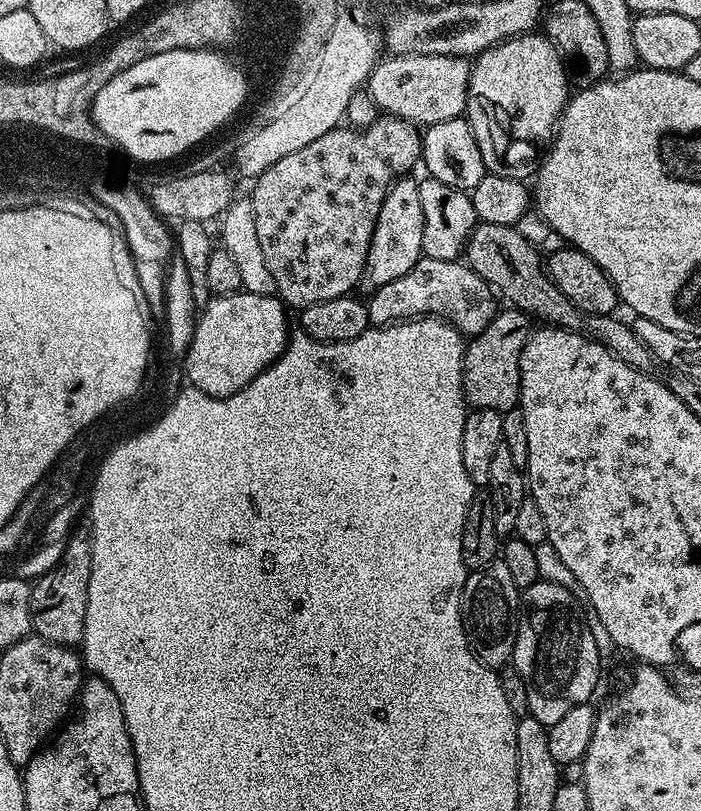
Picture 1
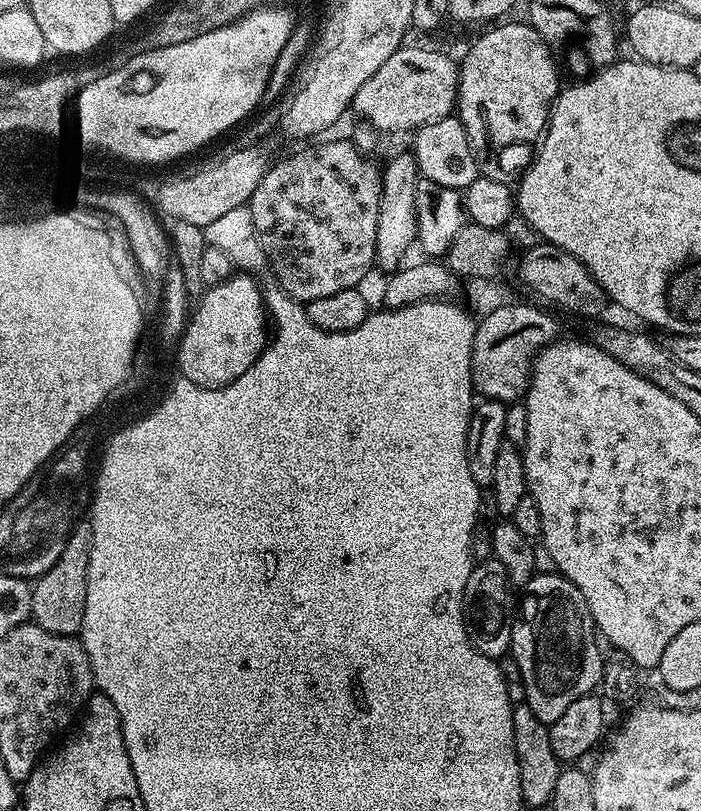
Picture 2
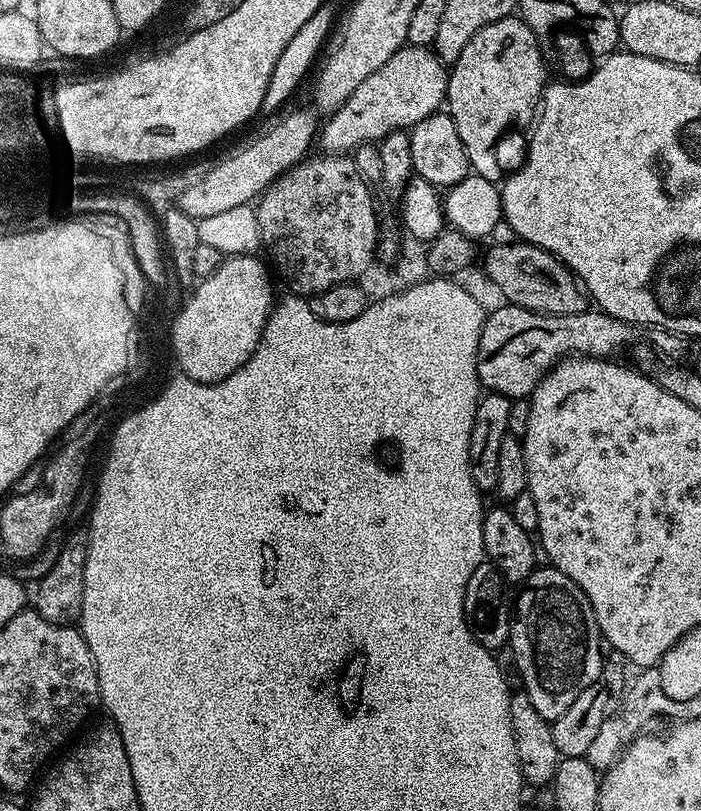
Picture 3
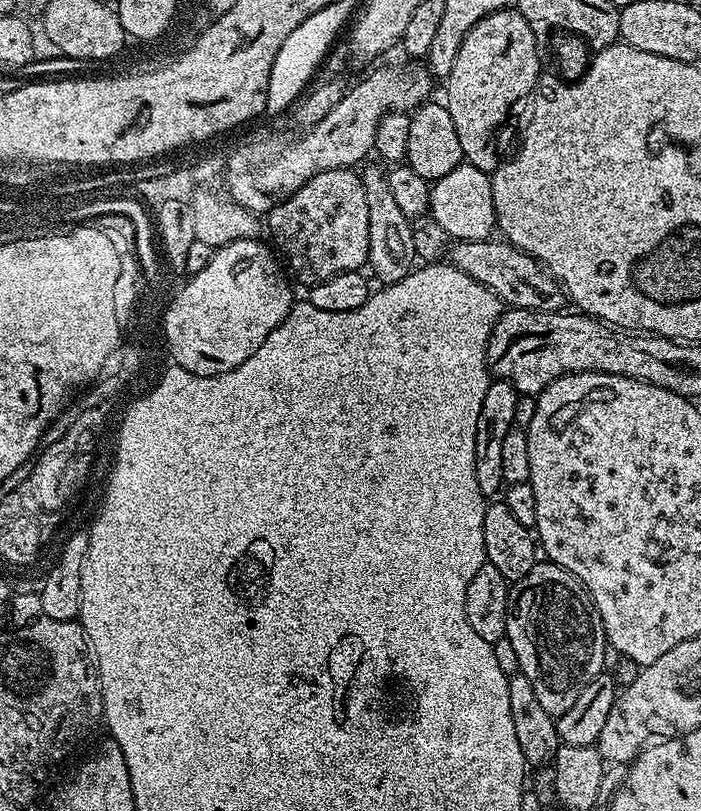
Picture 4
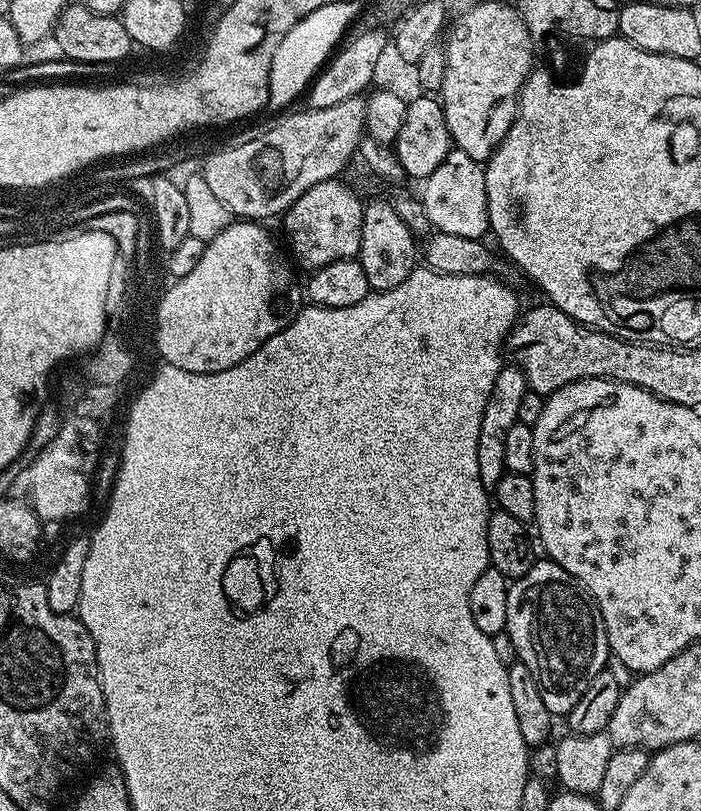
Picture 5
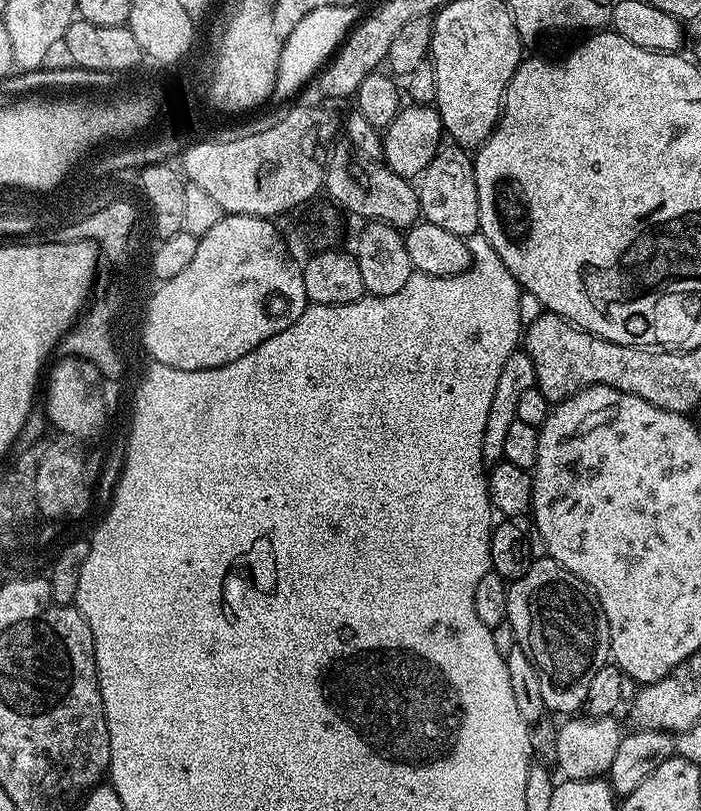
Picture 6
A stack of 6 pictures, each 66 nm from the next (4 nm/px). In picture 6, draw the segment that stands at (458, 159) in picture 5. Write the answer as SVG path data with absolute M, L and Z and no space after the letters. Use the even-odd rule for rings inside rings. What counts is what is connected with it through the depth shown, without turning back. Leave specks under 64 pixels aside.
M459 146L441 147L423 176L419 177L418 191L420 215L427 223L442 226L442 230L450 230L450 234L465 238L479 233L478 182L474 182L473 157L465 149Z

